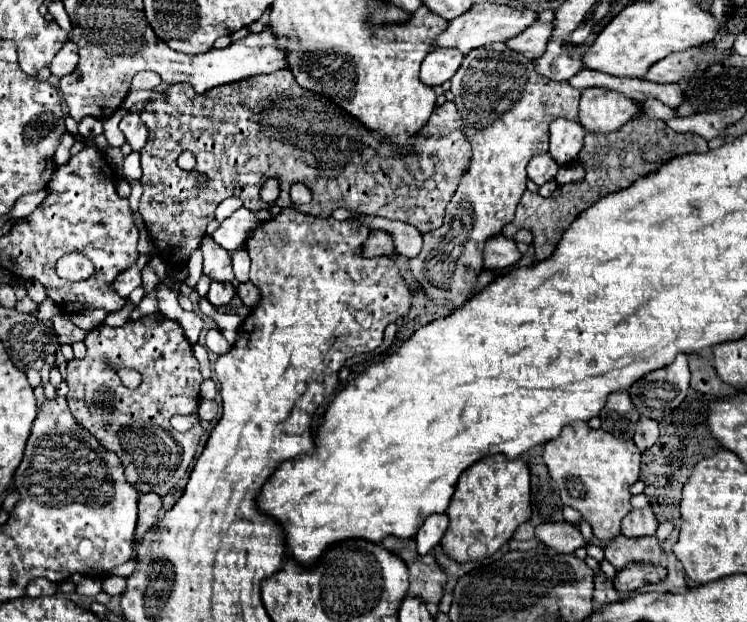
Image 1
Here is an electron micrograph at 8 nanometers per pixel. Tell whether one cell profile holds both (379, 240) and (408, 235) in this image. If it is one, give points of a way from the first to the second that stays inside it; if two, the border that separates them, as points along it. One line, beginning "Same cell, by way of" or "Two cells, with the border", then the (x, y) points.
Two cells, with the border (370, 230), (383, 230), (387, 233), (390, 233), (393, 236), (393, 243), (395, 244), (395, 251), (397, 255)

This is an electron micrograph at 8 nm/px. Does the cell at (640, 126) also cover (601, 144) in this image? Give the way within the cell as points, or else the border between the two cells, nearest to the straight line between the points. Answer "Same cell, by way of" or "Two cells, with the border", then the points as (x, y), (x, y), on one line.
Same cell, by way of (621, 144)

